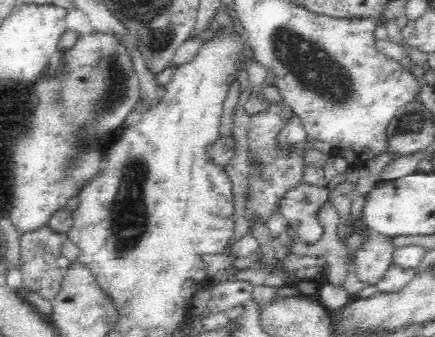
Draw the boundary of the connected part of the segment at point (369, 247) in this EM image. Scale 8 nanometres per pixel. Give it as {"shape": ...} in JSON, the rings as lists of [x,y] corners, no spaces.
{"shape":[[[372,234],[372,240],[362,242],[355,252],[355,275],[365,287],[374,286],[392,266],[392,253],[395,248],[383,241],[381,235]]]}

